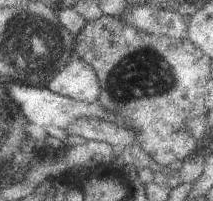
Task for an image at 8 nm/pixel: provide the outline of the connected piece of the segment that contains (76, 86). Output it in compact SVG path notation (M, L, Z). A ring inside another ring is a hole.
M73 57L66 69L53 78L48 85L55 93L78 102L97 102L102 92L96 69L83 58Z

